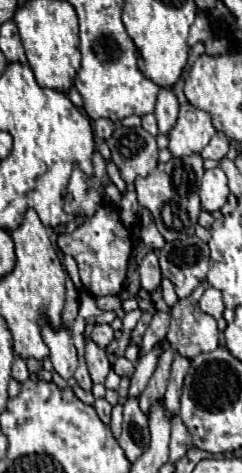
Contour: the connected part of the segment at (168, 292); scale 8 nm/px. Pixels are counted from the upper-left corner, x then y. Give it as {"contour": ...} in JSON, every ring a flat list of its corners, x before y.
{"contour":[[162,278,162,296,164,296,168,306,174,306,176,300,178,300,178,296,174,292,174,286,172,286,172,282,168,278]]}

